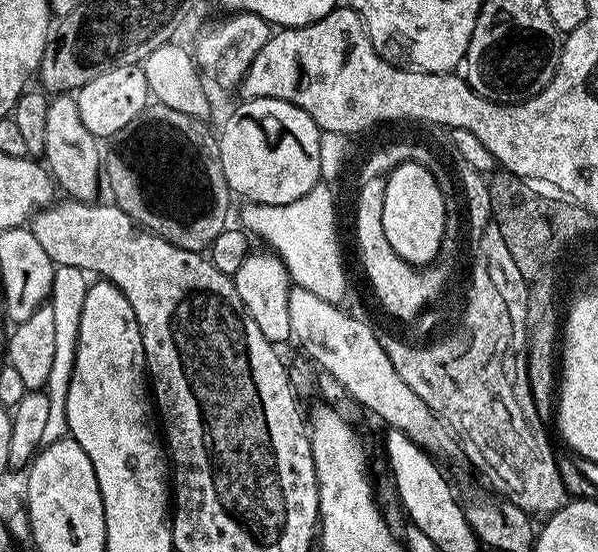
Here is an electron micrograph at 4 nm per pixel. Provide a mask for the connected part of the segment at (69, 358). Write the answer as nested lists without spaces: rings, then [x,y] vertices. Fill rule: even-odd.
[[[65,265],[55,266],[50,298],[50,304],[54,307],[54,363],[50,366],[50,379],[46,386],[46,394],[50,403],[50,415],[47,416],[46,424],[48,441],[59,441],[68,433],[66,397],[76,362],[78,327],[82,319],[82,303],[88,294],[88,286],[89,282],[86,280],[84,270],[78,267],[66,267]]]

